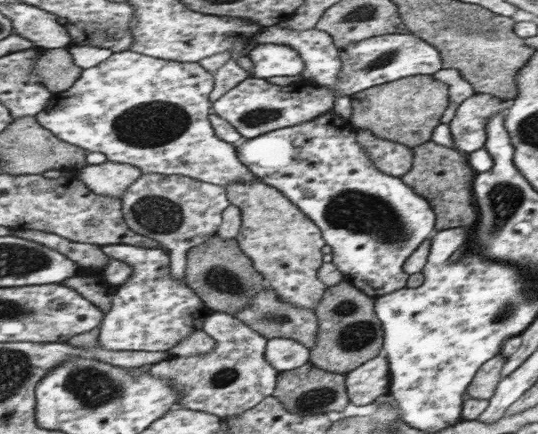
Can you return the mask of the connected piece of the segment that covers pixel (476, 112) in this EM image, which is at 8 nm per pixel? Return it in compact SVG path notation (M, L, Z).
M476 92L472 97L466 98L457 110L456 117L448 124L449 130L453 136L455 149L460 153L474 153L476 150L484 149L488 142L486 127L492 121L493 115L497 112L504 112L506 100L496 98L491 94Z

